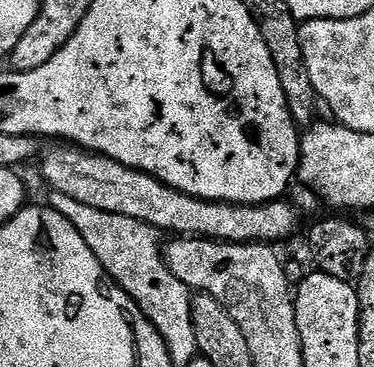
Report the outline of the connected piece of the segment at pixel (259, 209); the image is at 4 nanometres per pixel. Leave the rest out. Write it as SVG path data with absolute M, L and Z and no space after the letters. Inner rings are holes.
M76 146L57 147L61 148L55 149L54 152L46 151L39 160L41 172L53 192L67 194L67 198L75 198L75 202L83 202L83 206L95 206L95 210L107 210L107 214L124 214L127 218L139 218L139 222L147 222L162 234L173 232L169 234L176 234L181 238L220 240L226 244L260 244L285 240L297 228L299 212L292 203L284 199L272 200L269 204L224 204L218 200L195 198L191 194L183 194L167 186L151 174L128 168L111 158L98 156L96 152L82 150Z

